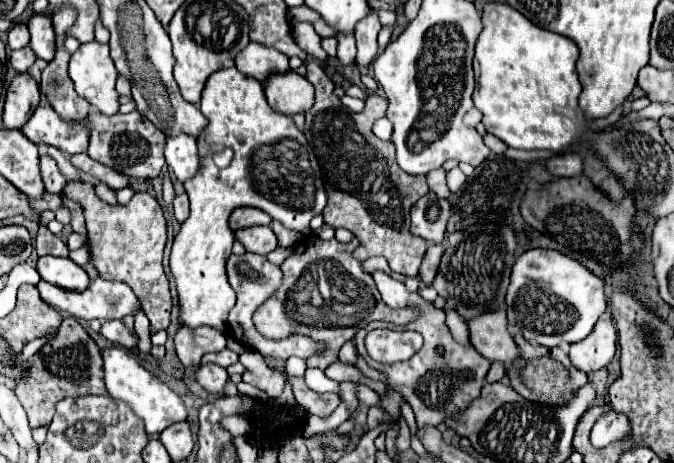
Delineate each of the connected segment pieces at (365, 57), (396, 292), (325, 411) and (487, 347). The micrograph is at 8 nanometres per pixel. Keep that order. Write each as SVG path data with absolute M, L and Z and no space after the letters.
M375 9L369 11L365 19L355 25L355 39L357 39L357 59L355 63L367 67L377 57L377 33L381 29L381 21Z
M375 271L375 273L373 273L373 279L375 279L377 287L379 287L379 293L381 293L383 301L385 301L389 307L403 307L403 305L407 305L407 303L413 303L413 305L419 305L419 307L427 309L427 307L433 305L433 303L425 301L425 299L419 295L419 291L411 293L411 291L405 287L405 283L389 277L385 271Z
M287 377L287 383L293 389L297 405L305 407L311 415L327 417L339 405L339 395L337 393L315 393L305 385L303 377Z
M489 311L467 321L471 345L489 361L515 361L519 349L507 331L505 311Z

